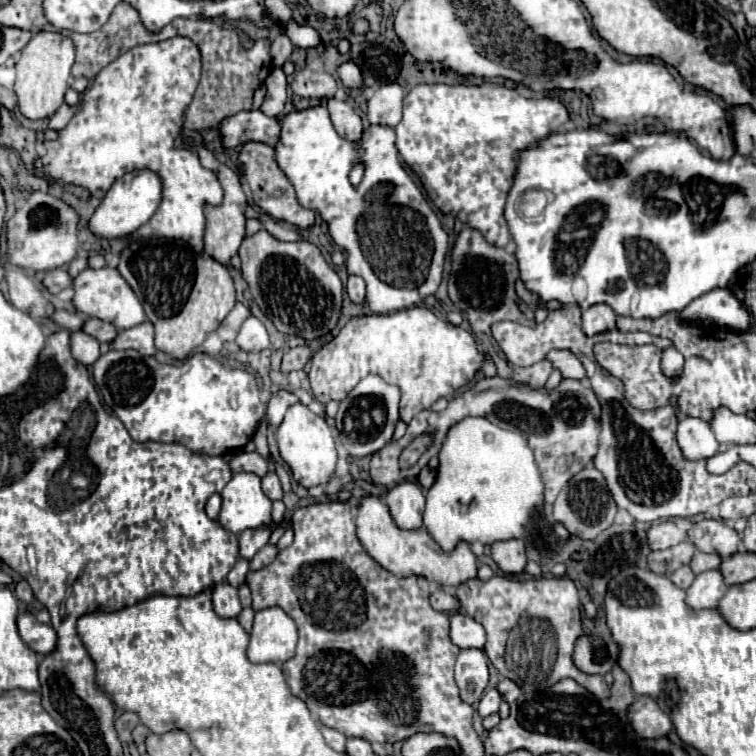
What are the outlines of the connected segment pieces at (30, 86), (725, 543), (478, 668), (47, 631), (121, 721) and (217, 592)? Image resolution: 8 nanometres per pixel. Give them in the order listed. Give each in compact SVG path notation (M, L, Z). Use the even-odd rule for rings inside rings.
M41 31L31 37L31 41L23 47L21 57L15 65L15 93L19 99L19 109L27 119L43 119L51 117L63 103L63 95L67 91L67 81L71 77L71 65L75 59L73 41L61 33Z
M703 519L701 523L695 523L695 527L689 531L689 541L699 551L717 553L721 557L731 557L741 545L739 533L717 519Z
M463 649L455 663L455 681L467 703L477 703L487 687L487 655L481 649Z
M21 613L17 619L19 635L27 647L31 647L39 655L49 655L55 649L57 635L51 625L39 623L31 613Z
M121 713L115 721L115 729L121 741L131 743L131 731L135 729L135 725L139 723L139 717L135 713Z
M217 583L211 591L211 601L215 607L215 613L221 617L237 617L241 611L241 603L237 597L237 589L229 583Z

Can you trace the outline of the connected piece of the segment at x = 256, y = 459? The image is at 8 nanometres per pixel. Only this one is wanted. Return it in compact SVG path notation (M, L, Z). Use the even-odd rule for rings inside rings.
M245 451L235 453L235 455L231 457L229 465L231 465L233 471L251 471L251 473L255 473L255 475L259 475L259 477L267 475L267 471L269 471L267 461L265 461L257 451L253 451L253 453L245 453Z

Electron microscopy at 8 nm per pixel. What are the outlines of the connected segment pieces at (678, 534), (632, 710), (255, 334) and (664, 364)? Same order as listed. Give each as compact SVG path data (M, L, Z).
M663 521L649 529L647 539L649 539L651 549L667 549L667 547L673 547L673 545L685 541L687 531L677 527L673 521Z
M637 697L635 703L629 707L629 719L637 735L645 739L665 737L673 731L671 719L659 709L655 699L651 697Z
M249 315L243 321L243 327L239 329L239 335L237 335L235 343L243 351L253 351L253 353L263 351L263 349L267 349L271 345L269 343L269 333L267 333L265 325L257 317L253 317L253 315Z
M667 347L661 355L661 369L663 375L667 375L671 381L677 381L677 377L681 375L683 369L683 355L675 349L675 347Z

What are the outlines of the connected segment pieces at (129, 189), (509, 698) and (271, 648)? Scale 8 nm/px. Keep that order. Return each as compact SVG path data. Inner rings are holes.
M149 169L127 173L125 177L117 179L113 183L113 187L107 191L105 199L101 201L101 205L97 207L97 211L93 213L93 217L89 221L89 229L95 235L107 237L107 239L135 233L157 211L157 207L161 203L161 191L163 191L163 183L161 183L161 177L157 173L153 173Z
M501 679L501 683L497 685L497 689L499 689L501 697L503 697L507 703L513 703L513 701L521 695L519 685L517 685L515 681L511 681L511 679Z
M281 607L255 613L247 657L251 663L285 663L295 655L297 627Z

